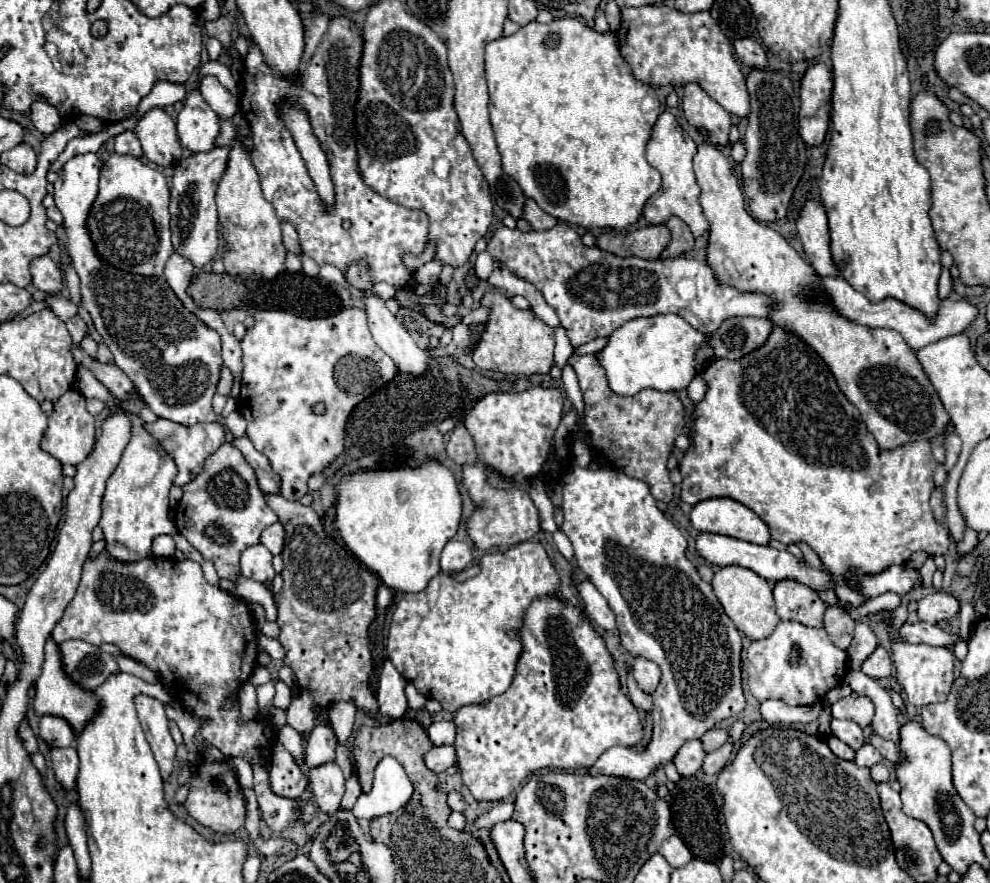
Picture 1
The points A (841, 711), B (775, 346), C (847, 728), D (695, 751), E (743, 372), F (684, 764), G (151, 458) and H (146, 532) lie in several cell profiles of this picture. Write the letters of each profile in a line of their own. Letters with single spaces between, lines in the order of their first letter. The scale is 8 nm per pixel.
A
B E
C
D F
G H

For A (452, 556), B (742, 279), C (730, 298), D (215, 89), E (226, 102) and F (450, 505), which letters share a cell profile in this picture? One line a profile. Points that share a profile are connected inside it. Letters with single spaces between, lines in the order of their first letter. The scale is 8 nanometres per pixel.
A
B
C
D E
F

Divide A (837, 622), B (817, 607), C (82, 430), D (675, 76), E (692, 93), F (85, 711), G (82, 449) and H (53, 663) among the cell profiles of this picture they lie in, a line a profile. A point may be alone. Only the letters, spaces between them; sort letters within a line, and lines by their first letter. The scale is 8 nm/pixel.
A
B
C G
D
E
F H

